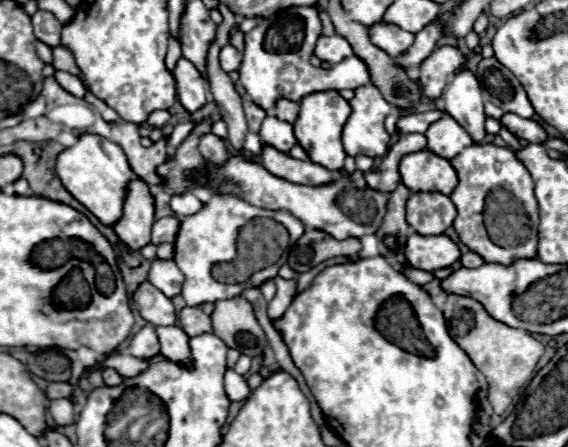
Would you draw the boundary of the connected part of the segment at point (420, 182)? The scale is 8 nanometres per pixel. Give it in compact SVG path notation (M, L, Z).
M428 148L406 154L400 162L400 176L410 192L452 194L458 184L458 176L450 160L432 154Z

